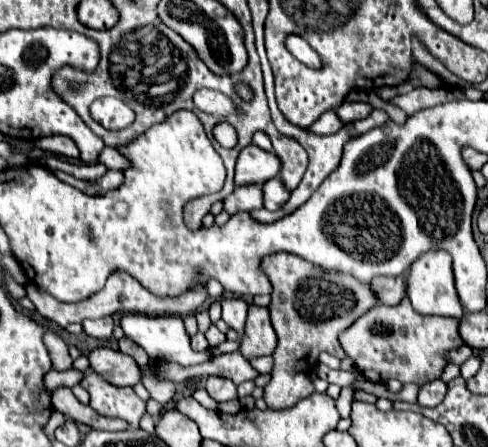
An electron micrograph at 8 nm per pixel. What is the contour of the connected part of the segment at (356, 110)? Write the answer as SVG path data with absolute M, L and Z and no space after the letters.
M352 101L352 103L342 103L336 113L338 117L344 121L344 123L350 123L350 121L356 121L356 119L362 119L362 117L368 117L368 113L372 111L372 105L370 103L364 103L364 101Z

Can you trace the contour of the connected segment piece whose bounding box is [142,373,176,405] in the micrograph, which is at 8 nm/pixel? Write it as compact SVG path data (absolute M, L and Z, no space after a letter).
M144 373L142 383L148 389L150 399L154 399L154 401L158 401L162 405L168 403L174 397L174 393L176 393L176 385L174 383L170 383L170 381L158 381L150 373Z

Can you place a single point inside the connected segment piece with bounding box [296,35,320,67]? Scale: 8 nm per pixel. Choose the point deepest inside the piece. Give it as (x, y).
(303, 52)

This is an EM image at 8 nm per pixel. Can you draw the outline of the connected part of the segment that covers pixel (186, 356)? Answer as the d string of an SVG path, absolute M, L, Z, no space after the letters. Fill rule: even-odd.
M126 313L120 321L124 335L128 339L132 339L134 343L138 343L152 361L164 361L164 363L180 363L183 366L196 365L196 363L204 363L206 359L210 359L208 351L198 353L192 349L190 345L190 337L184 331L184 323L180 315L142 315L142 313Z

